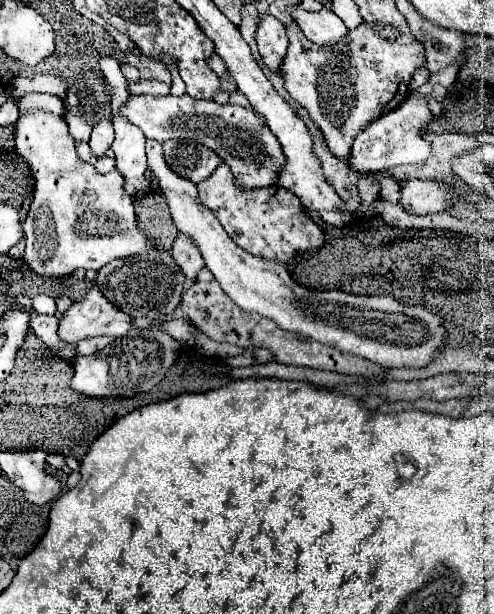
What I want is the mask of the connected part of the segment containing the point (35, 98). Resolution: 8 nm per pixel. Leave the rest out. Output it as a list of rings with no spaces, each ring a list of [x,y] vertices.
[[[30,93],[30,95],[26,95],[18,101],[18,107],[20,107],[22,115],[28,115],[32,111],[48,111],[48,113],[54,113],[54,115],[64,113],[62,101],[58,97],[46,95],[46,93]]]

